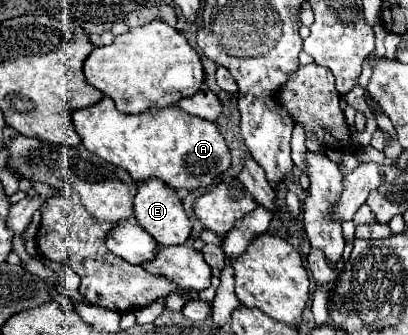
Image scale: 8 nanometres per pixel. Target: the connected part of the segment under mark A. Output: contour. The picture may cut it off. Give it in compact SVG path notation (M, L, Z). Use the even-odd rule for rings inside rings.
M103 97L97 105L75 111L73 121L85 149L107 163L127 169L135 181L159 177L173 189L193 191L211 187L231 167L231 153L217 123L189 115L177 105L127 115L117 111L109 97Z

